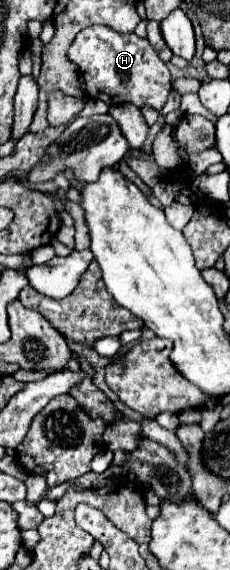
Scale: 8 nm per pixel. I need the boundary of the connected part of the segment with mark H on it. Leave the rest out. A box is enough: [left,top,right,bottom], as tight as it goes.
[67,25,171,111]

